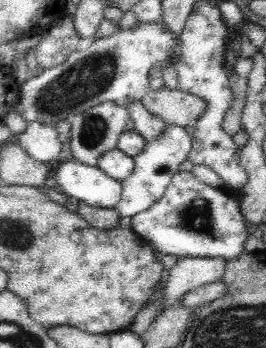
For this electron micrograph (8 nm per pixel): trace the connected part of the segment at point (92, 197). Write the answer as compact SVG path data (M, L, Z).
M65 159L52 166L52 184L68 197L79 199L83 206L113 208L121 195L121 182L107 176L97 166L87 165L75 159Z

